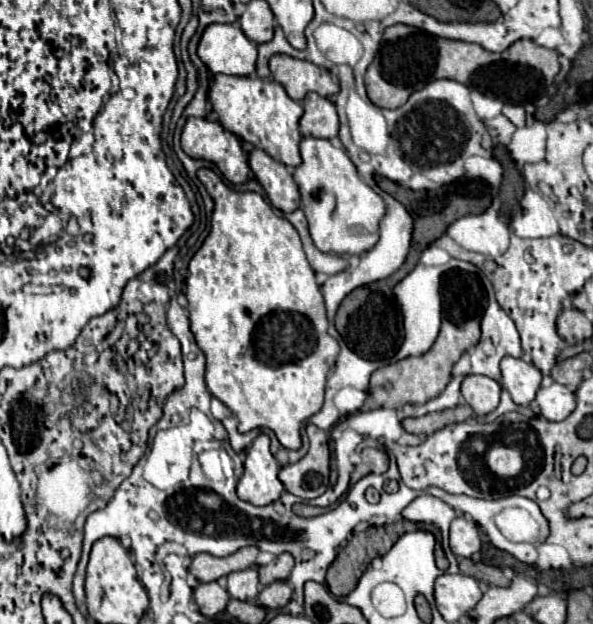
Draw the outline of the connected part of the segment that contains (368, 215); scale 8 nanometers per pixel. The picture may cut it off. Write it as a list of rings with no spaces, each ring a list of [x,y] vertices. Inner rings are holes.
[[[302,138],[302,164],[294,170],[294,182],[300,188],[300,208],[304,210],[310,234],[318,250],[332,254],[362,254],[378,242],[378,222],[386,214],[384,200],[364,184],[356,166],[344,148],[336,148],[330,140]],[[360,228],[358,232],[354,232]]]

